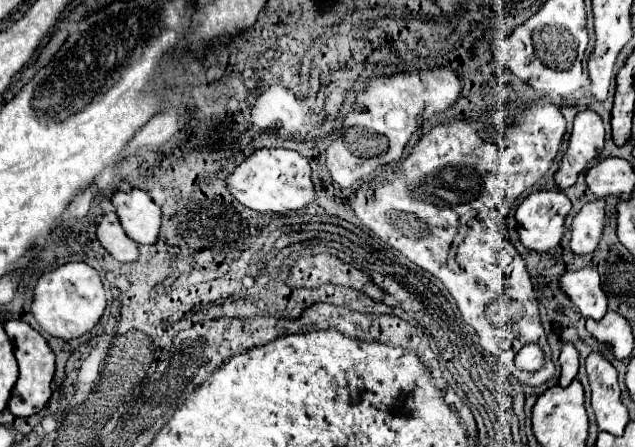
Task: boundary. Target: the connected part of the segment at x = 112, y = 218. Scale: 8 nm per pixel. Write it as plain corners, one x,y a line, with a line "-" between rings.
114,211
106,213
102,223
98,225
98,239
100,239
102,247
106,247
110,251
110,255
122,263
132,263
132,261
138,261
138,257
140,257
138,243
130,241
130,237
122,229
120,219

